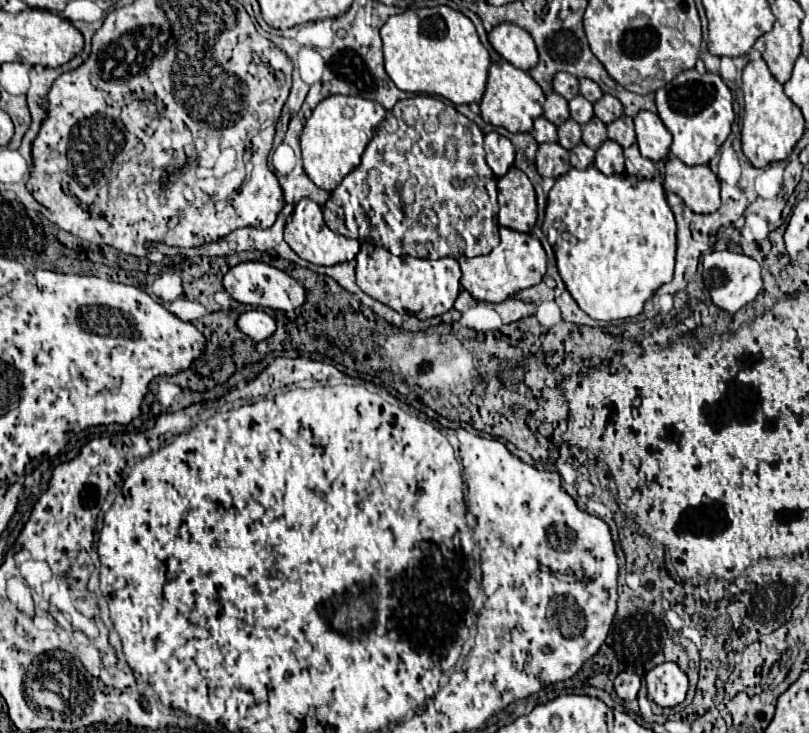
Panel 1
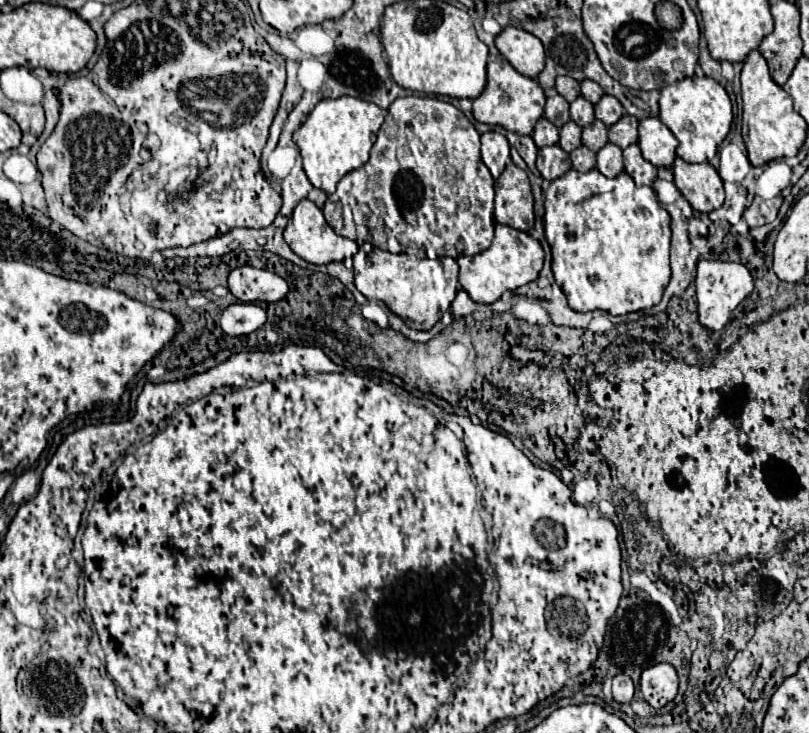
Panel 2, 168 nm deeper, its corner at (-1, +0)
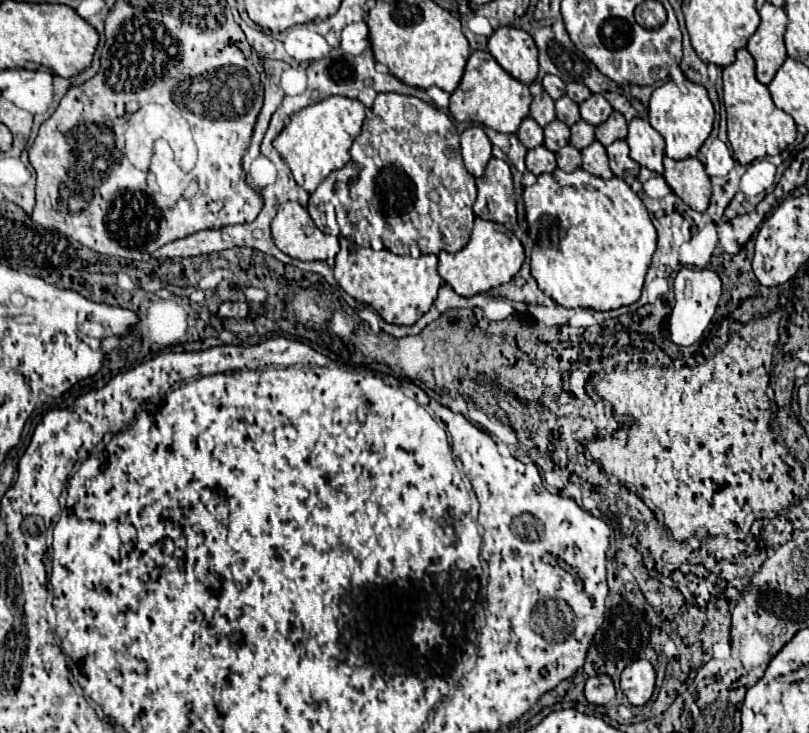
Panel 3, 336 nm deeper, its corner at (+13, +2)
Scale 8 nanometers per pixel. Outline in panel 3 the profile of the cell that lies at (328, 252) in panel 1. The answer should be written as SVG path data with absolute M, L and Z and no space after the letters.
M284 202L272 220L274 244L296 260L332 260L338 250L338 238L316 228L306 208L298 202Z

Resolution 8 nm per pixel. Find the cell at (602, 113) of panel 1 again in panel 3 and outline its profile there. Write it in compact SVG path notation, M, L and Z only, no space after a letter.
M592 94L586 102L580 104L580 114L582 114L582 120L586 120L592 126L598 126L612 114L612 106L604 96Z

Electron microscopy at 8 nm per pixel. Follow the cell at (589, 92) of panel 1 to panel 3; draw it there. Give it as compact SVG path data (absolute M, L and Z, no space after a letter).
M570 82L570 84L566 84L566 94L576 102L576 104L582 104L586 98L590 98L590 90L584 86L584 84L580 84L580 82Z

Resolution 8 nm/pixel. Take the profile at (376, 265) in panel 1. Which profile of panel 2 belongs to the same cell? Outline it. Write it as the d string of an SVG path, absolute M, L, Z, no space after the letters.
M364 242L354 256L354 286L368 300L384 302L392 314L400 316L414 330L430 330L450 308L458 292L458 264L454 258L420 260L408 254L384 252Z

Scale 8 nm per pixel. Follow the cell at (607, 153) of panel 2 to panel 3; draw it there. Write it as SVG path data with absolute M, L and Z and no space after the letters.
M594 140L590 146L586 146L582 150L582 168L598 178L612 178L612 170L608 166L608 156L606 156L606 148Z

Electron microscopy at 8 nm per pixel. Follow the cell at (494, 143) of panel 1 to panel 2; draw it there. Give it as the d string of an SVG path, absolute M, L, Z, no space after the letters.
M486 132L480 136L482 142L482 162L488 166L490 174L494 178L498 178L506 166L506 162L510 160L510 146L508 140L500 134L500 132Z

